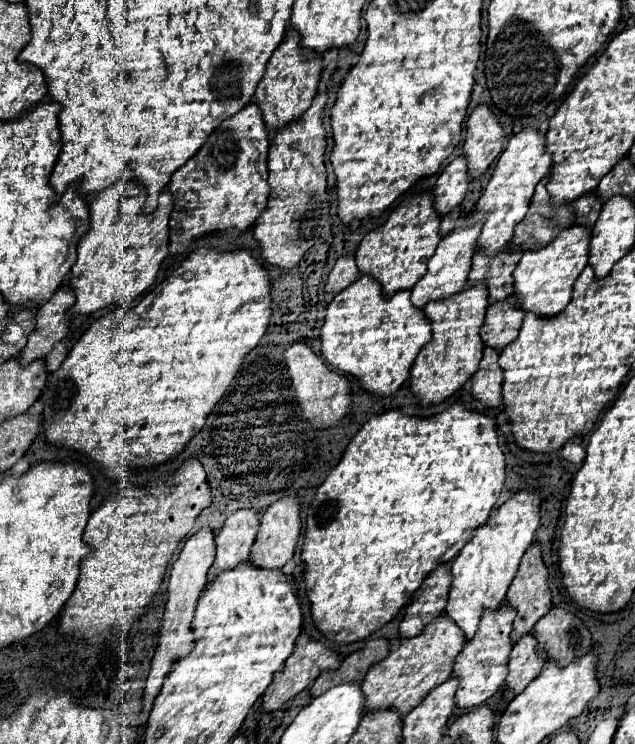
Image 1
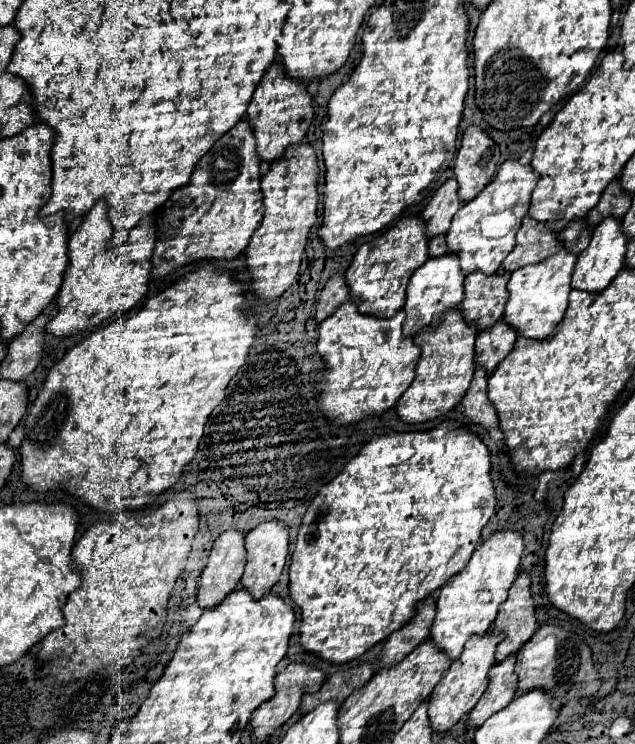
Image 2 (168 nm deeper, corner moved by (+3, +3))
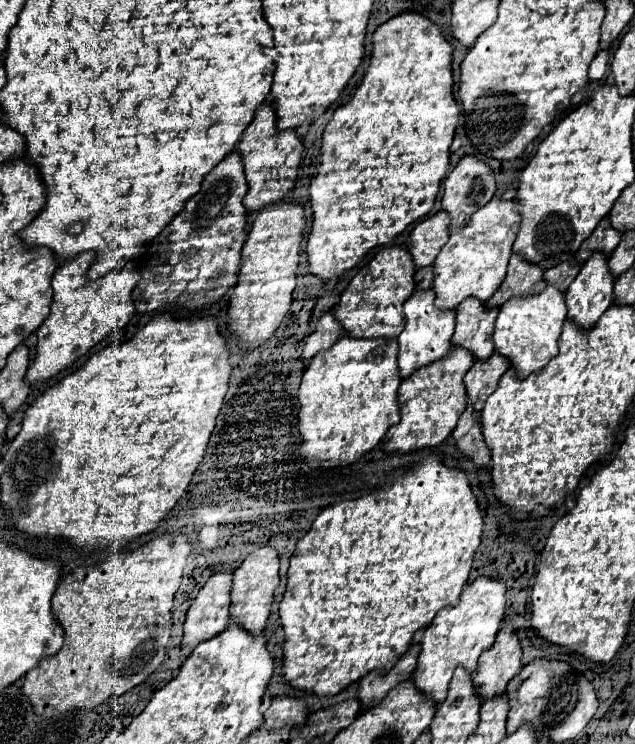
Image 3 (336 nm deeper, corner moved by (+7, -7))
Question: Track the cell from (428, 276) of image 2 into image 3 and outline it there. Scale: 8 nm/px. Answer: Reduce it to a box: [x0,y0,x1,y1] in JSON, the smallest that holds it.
[398,288,456,378]

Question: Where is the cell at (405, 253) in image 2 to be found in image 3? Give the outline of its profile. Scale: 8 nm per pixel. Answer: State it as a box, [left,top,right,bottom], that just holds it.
[332,246,414,338]

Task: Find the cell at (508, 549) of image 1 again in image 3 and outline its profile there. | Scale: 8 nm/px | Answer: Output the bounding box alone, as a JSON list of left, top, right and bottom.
[414,576,504,706]

